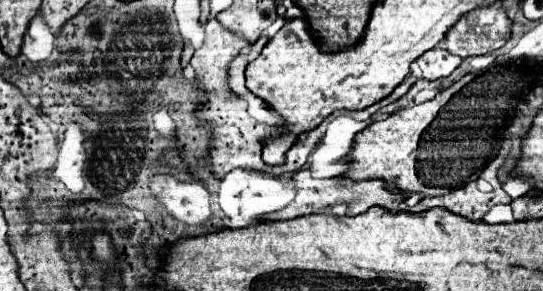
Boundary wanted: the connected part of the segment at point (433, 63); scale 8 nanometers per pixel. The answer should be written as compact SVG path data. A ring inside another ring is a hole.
M433 48L433 50L427 50L423 56L419 56L417 64L425 80L441 80L441 78L447 78L455 68L459 68L461 58L449 54L443 48Z

